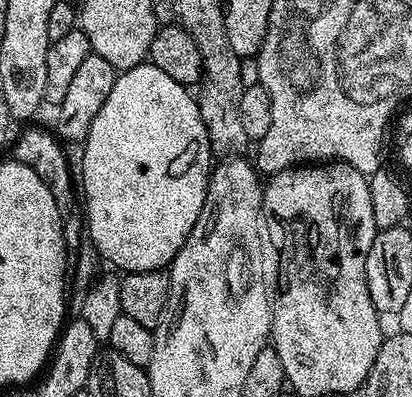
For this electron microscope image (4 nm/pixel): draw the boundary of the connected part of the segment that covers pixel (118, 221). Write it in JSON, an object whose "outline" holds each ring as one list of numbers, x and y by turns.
{"outline":[[145,62,143,64,139,64,138,66,134,66,133,68,123,69,117,75,116,81,114,82,114,90,110,90,110,98,106,98,106,102,102,102,102,110,98,110,98,118,94,118,94,122,90,126,90,130,88,131,88,136,82,142,82,148,84,148,84,157,80,160,80,172,78,168,78,176,84,179,84,192,82,188,82,204,86,209,86,236,87,239,92,240,94,242,94,246,100,251,100,259,101,261,113,264,116,269,121,273,127,274,129,272,159,272,161,270,167,269,169,265,171,265,172,260,178,254,178,250,182,250,182,246,186,242,186,238,190,234,190,230,194,230,194,222,198,222,198,214,202,214,202,202,206,202,206,190,208,189,208,177,212,175,212,170,214,167,214,153,212,147,210,146,210,142,208,141,208,135,206,134,206,126,202,122,202,114,200,113,200,105,198,103,197,97,195,95,192,96,187,87,183,84,179,84,173,78,170,78,169,74,164,74,162,70,158,68,158,66,152,64,151,62]]}

